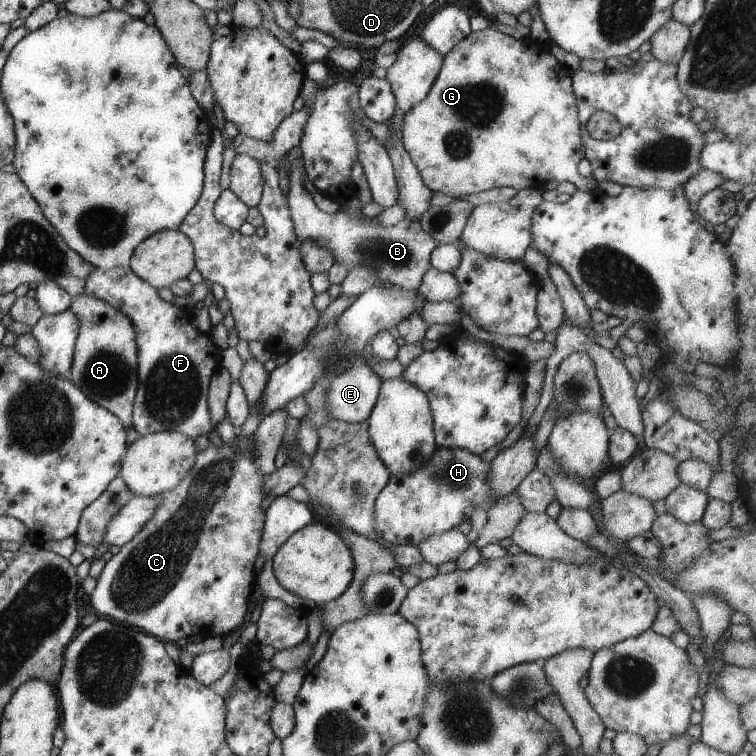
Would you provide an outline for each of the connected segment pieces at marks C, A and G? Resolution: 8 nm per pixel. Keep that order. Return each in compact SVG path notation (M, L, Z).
M252 434L249 437L236 436L235 446L226 446L222 442L221 447L209 445L204 450L196 454L191 470L183 477L183 480L174 486L171 490L162 492L162 497L156 506L152 517L141 527L133 538L120 546L119 552L112 555L103 565L101 572L95 578L96 583L91 594L88 594L89 604L93 607L96 614L109 616L109 620L114 623L120 623L132 629L139 629L147 634L152 634L159 640L175 642L181 637L189 638L198 636L201 639L207 637L219 637L227 635L237 629L241 629L246 624L248 602L251 592L256 585L256 576L253 572L253 561L258 554L258 544L261 538L261 529L264 525L264 513L259 512L259 504L263 499L261 483L263 477L252 462L253 458L249 452L249 446L252 445Z
M87 293L74 297L68 309L75 315L79 326L67 378L91 402L111 411L124 427L131 427L138 366L135 331L129 317Z
M493 26L480 31L471 31L463 40L460 40L442 59L442 65L437 76L423 100L414 104L403 116L400 134L402 147L409 154L416 166L420 179L431 192L442 192L453 196L469 196L473 192L489 190L496 186L507 188L528 189L535 186L547 187L563 181L571 182L579 191L595 191L596 180L593 177L582 177L577 173L577 162L584 158L583 141L580 135L576 100L571 88L571 70L549 54L549 42L532 39L529 34L520 40L499 33Z

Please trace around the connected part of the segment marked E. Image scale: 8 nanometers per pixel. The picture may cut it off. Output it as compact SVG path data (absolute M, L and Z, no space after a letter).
M363 358L339 373L326 392L330 418L346 423L365 421L375 404L381 381Z

